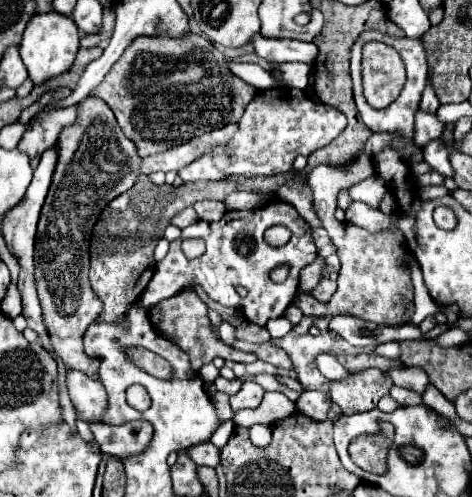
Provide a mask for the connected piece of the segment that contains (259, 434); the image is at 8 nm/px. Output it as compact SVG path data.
M255 424L249 428L249 432L251 432L251 442L255 446L267 446L271 442L271 430L265 424Z

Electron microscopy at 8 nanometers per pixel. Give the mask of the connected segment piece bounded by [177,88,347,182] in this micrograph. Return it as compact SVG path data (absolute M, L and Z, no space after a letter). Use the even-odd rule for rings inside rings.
M295 88L263 90L251 100L251 104L247 106L243 118L239 120L239 130L225 144L221 144L213 152L207 152L203 156L199 156L197 160L193 160L185 168L181 168L177 174L181 176L183 182L197 182L197 180L217 182L217 180L227 180L229 176L251 178L251 176L283 174L283 172L293 170L293 162L295 162L297 156L309 156L315 150L327 146L333 138L337 138L345 130L345 124L347 124L347 118L337 108L325 106L325 104L315 104L301 90L295 90Z

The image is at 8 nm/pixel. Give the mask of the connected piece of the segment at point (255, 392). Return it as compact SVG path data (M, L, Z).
M243 382L243 388L237 394L229 396L231 410L239 412L239 410L245 410L245 408L257 408L263 400L263 394L265 394L265 390L259 384Z

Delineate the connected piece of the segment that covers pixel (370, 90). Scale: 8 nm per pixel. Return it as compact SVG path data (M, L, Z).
M367 42L363 46L361 76L369 106L382 109L400 95L405 84L405 64L395 48L383 42Z

